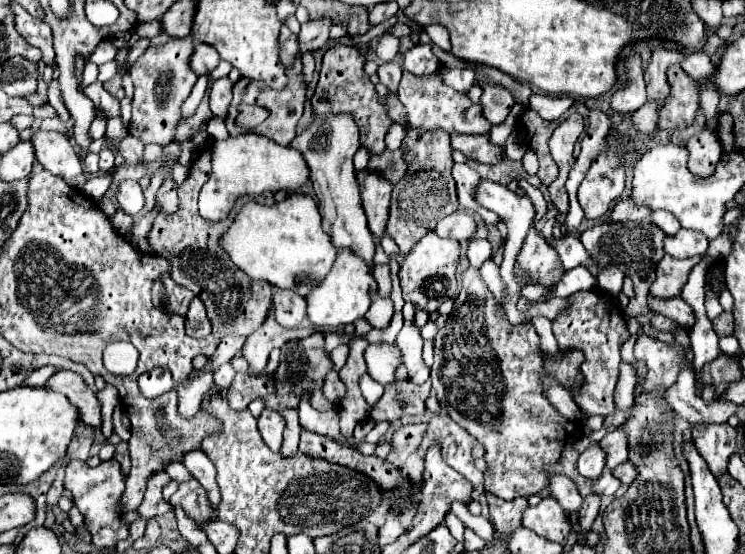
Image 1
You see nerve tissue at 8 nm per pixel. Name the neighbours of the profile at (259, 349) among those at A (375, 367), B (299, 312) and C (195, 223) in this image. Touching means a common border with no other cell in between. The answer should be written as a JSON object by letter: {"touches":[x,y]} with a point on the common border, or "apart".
{"A":"apart","B":{"touches":[276,319]},"C":{"touches":[260,325]}}

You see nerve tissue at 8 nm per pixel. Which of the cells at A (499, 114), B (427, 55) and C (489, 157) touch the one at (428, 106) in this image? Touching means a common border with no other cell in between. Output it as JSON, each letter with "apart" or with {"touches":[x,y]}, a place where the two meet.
{"A":{"touches":[482,114]},"B":{"touches":[420,75]},"C":{"touches":[468,134]}}

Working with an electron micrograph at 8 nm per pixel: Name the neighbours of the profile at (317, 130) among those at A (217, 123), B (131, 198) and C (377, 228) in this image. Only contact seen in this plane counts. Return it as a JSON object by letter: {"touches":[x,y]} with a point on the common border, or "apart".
{"A":"apart","B":"apart","C":{"touches":[364,209]}}

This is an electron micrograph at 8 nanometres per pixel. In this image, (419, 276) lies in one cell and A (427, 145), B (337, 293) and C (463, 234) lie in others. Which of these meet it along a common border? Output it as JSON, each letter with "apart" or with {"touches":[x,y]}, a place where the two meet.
{"A":{"touches":[418,241]},"B":"apart","C":{"touches":[446,237]}}

